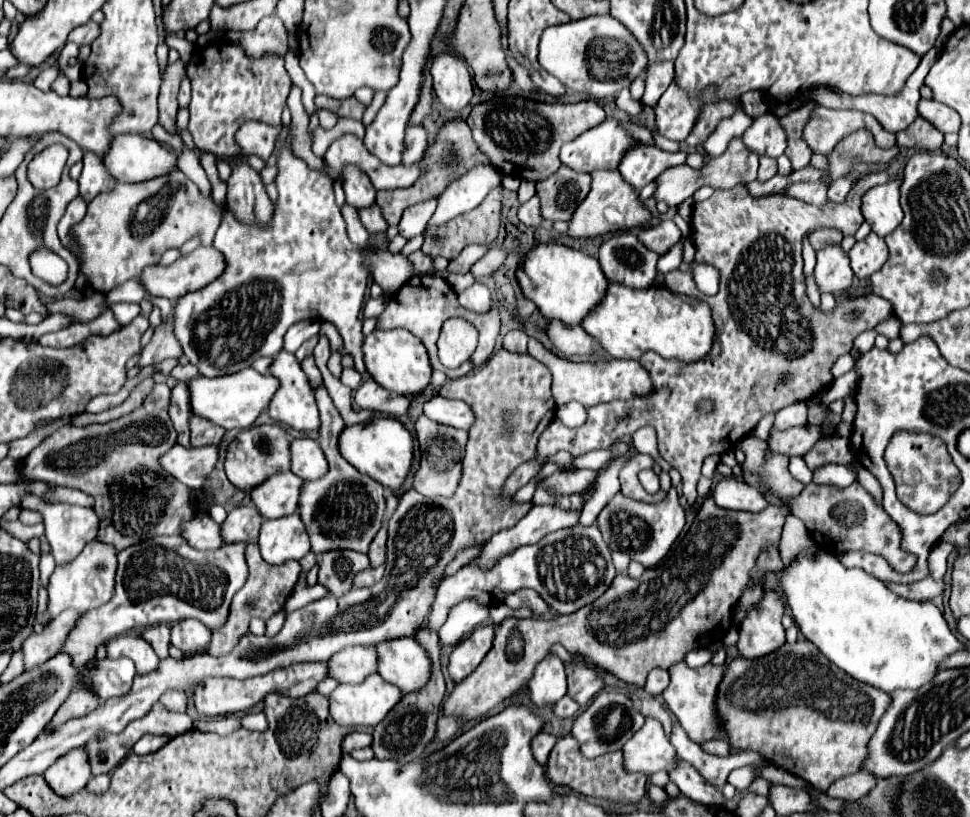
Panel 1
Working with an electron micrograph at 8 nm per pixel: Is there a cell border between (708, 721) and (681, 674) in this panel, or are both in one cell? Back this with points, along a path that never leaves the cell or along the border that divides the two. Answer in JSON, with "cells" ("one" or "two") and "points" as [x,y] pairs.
{"cells":"one","points":[[695,699]]}

